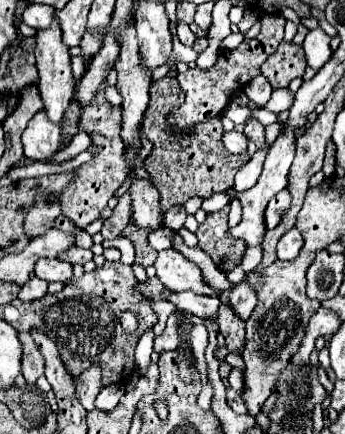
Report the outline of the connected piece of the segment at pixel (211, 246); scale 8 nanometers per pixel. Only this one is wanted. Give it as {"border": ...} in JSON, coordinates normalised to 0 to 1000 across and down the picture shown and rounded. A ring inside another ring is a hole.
{"border":[[[661,475],[603,493],[597,512],[574,525],[574,567],[609,585],[609,594],[643,618],[661,622],[701,604],[713,581],[707,553],[649,553],[649,535],[661,535]]]}

